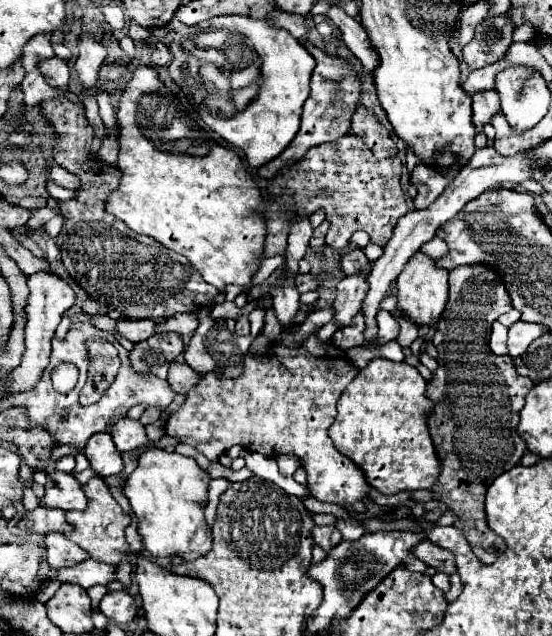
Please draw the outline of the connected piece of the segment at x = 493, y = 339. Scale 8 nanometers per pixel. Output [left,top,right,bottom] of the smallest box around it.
[490,323,508,355]

